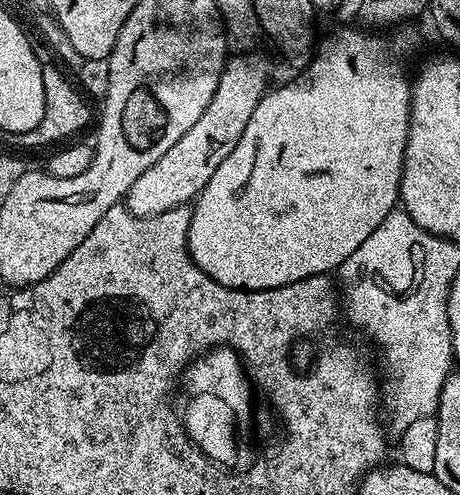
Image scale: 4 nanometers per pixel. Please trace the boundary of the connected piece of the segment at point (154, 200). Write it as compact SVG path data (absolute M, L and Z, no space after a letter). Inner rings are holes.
M233 55L227 61L222 78L218 82L218 90L214 98L210 98L210 106L202 110L202 118L130 186L126 197L126 207L135 216L157 216L166 210L183 208L191 205L200 191L210 182L214 170L222 166L222 162L230 155L230 150L238 146L238 138L242 138L242 130L246 130L246 122L250 122L250 114L254 114L254 106L269 91L268 64L256 56Z

